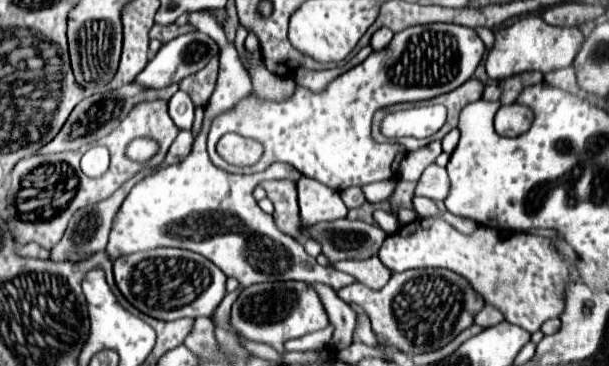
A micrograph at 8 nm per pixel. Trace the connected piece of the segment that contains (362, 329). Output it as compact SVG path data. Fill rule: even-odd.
M351 303L351 307L353 307L353 309L357 311L357 315L359 315L359 323L357 323L357 329L355 329L355 337L361 339L361 341L367 343L367 345L377 345L377 339L375 339L375 335L373 335L373 331L371 331L369 319L367 319L367 315L363 313L363 309L361 309L359 305L353 305L353 303Z

